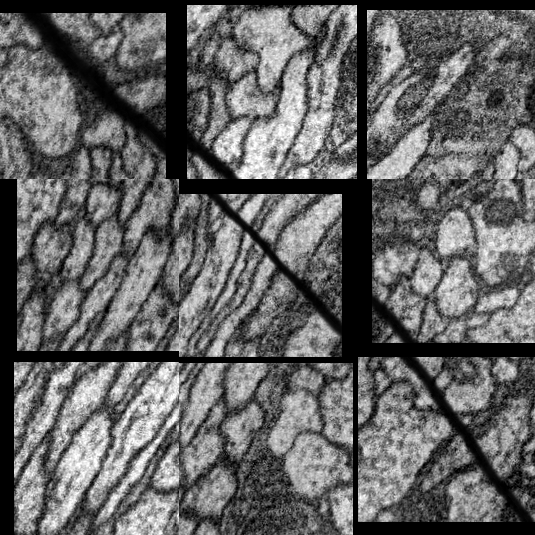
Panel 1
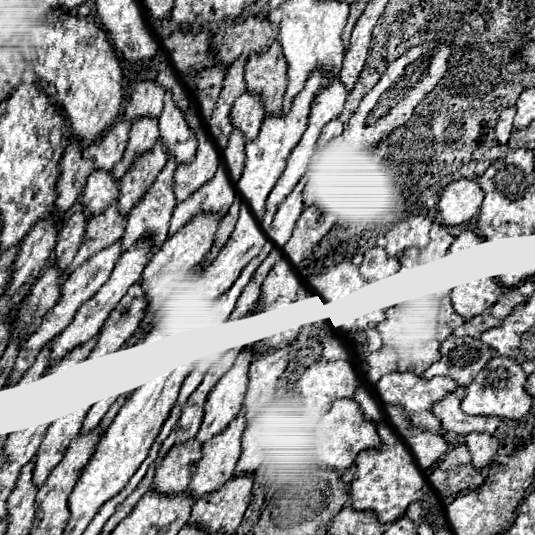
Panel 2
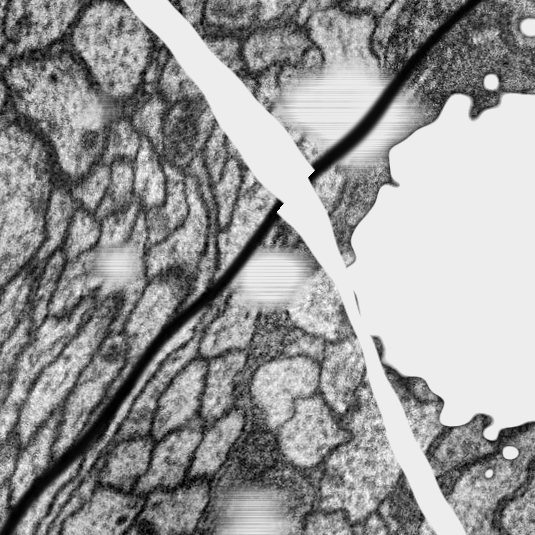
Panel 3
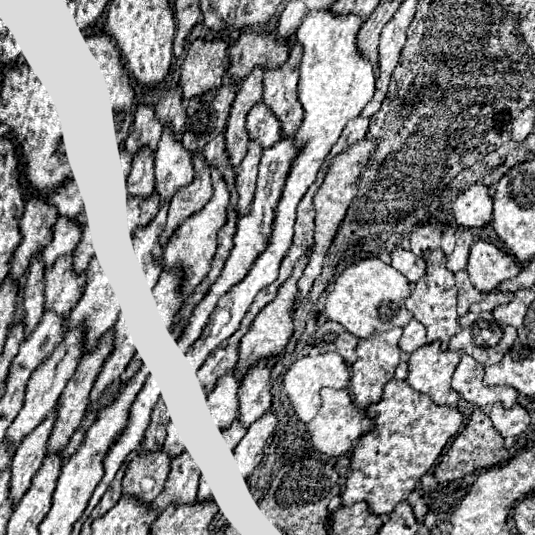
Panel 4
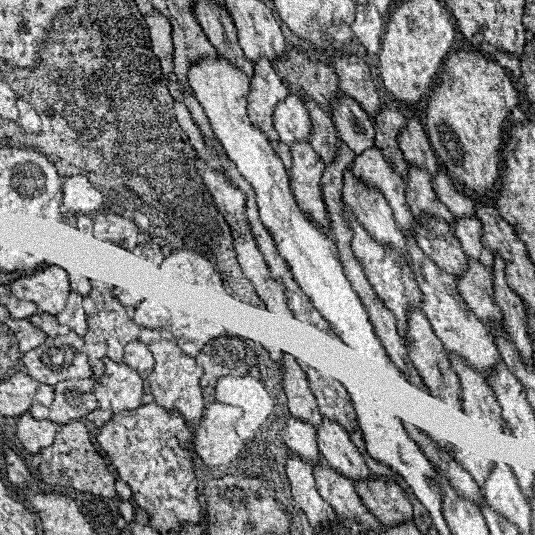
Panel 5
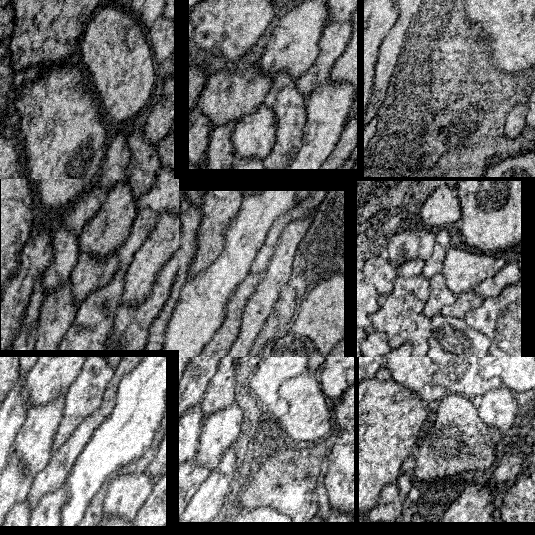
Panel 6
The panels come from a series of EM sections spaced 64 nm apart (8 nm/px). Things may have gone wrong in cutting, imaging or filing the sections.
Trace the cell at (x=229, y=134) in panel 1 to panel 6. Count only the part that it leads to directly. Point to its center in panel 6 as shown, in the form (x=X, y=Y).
(x=256, y=134)

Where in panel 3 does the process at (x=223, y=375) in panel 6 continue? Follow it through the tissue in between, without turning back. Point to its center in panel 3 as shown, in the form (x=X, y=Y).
(x=230, y=332)

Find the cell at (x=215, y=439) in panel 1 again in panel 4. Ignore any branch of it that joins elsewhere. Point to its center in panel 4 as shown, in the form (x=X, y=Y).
(x=181, y=486)

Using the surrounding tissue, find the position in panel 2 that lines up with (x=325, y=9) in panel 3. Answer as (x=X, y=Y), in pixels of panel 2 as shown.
(x=288, y=9)

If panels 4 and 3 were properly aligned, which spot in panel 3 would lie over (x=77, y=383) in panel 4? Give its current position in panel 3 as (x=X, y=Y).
(x=73, y=402)

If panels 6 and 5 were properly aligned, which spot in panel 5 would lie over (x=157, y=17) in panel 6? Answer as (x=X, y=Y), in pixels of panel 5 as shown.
(x=374, y=11)

